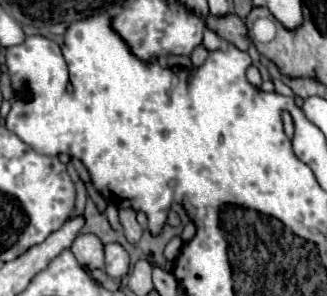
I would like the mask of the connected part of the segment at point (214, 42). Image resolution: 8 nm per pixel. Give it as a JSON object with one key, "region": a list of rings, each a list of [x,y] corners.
{"region":[[[206,29],[204,31],[204,47],[208,49],[208,51],[214,51],[214,49],[224,49],[226,47],[226,41],[222,41],[214,31],[210,31],[210,29]]]}

